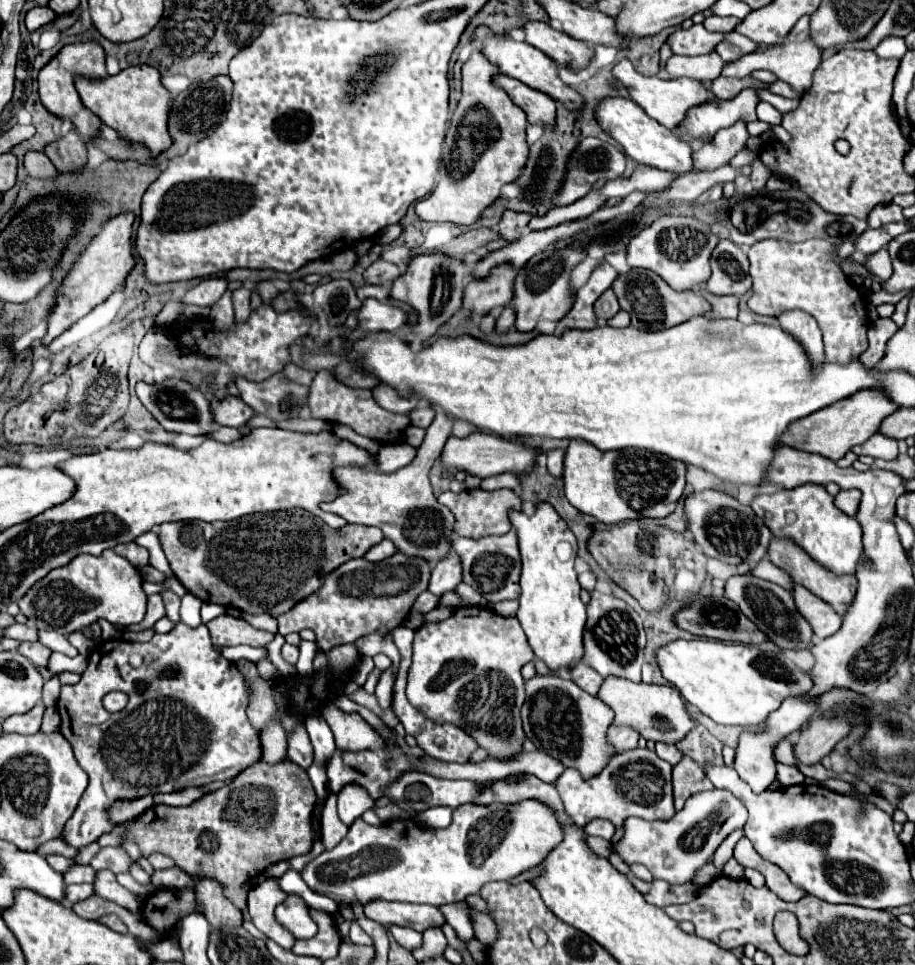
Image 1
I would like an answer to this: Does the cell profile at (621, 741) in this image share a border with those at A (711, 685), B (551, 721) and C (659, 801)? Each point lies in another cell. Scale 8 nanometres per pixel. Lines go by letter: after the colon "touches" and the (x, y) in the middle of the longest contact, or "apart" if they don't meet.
A: apart
B: touches (606, 739)
C: touches (626, 750)

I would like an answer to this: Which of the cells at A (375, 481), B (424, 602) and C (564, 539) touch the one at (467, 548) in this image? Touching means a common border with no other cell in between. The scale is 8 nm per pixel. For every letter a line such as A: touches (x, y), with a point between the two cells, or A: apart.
A: touches (451, 543)
B: apart
C: touches (520, 562)

